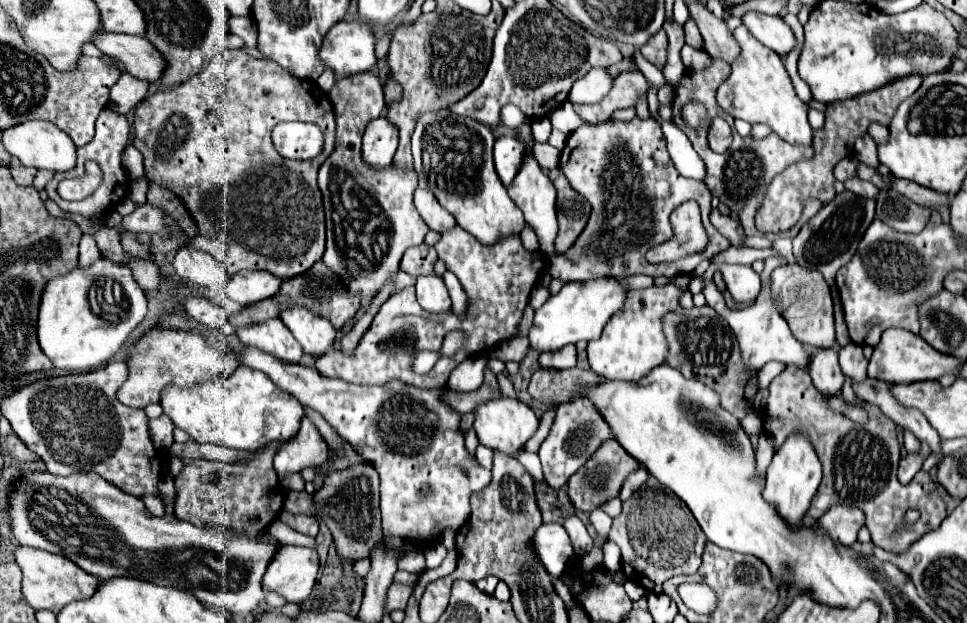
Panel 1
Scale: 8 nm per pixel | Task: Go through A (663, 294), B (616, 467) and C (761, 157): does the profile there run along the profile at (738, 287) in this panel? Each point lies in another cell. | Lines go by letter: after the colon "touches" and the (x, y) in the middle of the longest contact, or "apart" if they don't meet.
A: apart
B: apart
C: apart

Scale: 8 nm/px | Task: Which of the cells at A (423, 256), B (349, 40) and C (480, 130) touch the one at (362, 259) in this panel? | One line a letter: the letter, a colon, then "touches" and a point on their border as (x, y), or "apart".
A: touches (406, 251)
B: touches (353, 75)
C: touches (417, 176)

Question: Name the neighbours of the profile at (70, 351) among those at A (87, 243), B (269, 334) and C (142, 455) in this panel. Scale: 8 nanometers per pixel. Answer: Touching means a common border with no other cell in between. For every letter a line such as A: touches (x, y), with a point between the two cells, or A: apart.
A: touches (90, 265)
B: apart
C: touches (88, 371)

